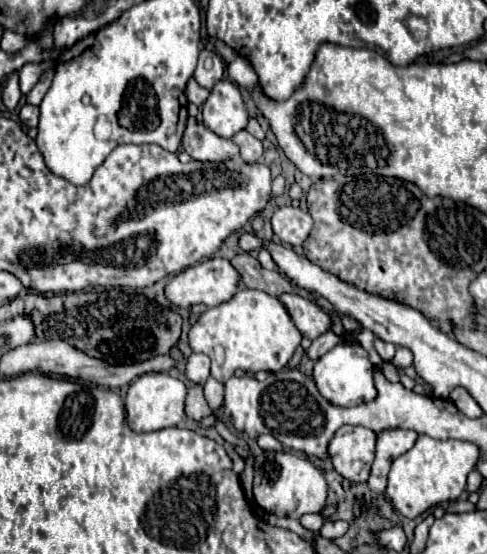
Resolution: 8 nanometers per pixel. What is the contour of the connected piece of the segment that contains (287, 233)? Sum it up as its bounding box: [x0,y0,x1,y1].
[272,206,312,246]

